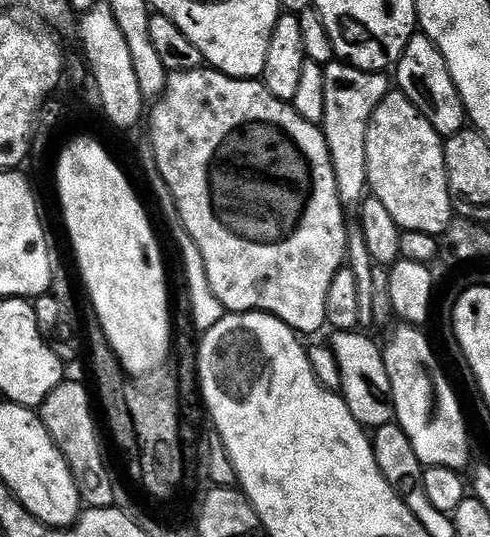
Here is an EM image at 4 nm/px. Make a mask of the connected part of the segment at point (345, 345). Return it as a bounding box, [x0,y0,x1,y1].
[333,332,394,428]

